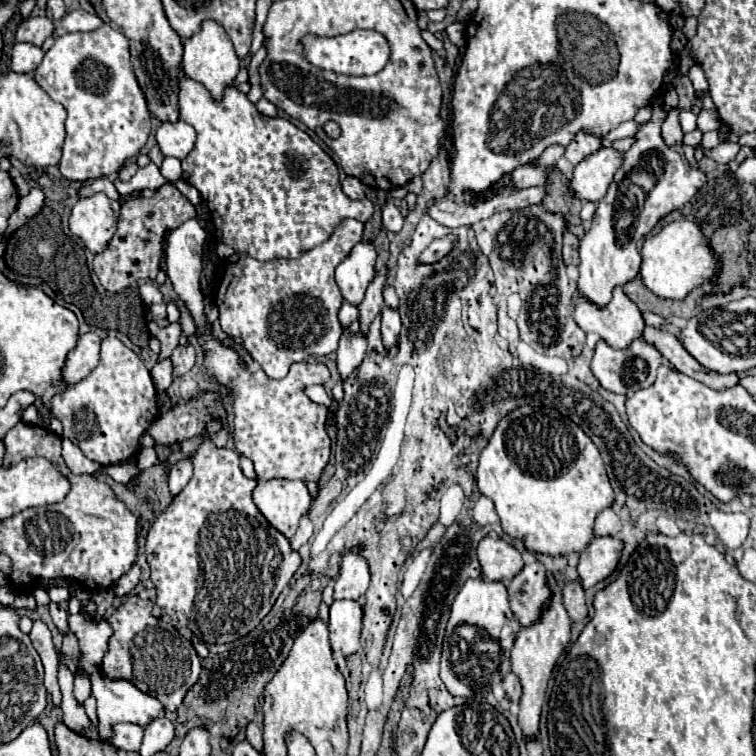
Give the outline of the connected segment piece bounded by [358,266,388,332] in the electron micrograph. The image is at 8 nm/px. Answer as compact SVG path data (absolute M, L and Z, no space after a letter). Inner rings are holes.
M382 266L374 280L370 282L368 290L366 290L366 298L362 300L362 304L358 306L360 310L360 332L368 332L370 322L374 320L374 316L382 310L384 300L382 300L382 290L386 286L386 274L388 274L388 266Z

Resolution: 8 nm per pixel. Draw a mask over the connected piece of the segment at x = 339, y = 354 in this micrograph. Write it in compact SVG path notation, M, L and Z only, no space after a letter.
M344 328L342 338L340 338L340 346L336 350L336 362L338 362L338 372L340 378L348 378L348 374L360 366L360 362L366 356L366 336L360 332L350 332L348 328Z

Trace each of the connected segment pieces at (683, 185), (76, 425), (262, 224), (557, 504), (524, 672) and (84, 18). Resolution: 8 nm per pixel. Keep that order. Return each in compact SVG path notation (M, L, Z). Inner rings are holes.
M654 102L652 118L640 126L640 130L634 134L636 142L622 154L622 166L614 174L614 182L610 184L608 194L598 202L590 228L580 240L578 290L598 306L606 306L610 302L614 286L624 286L638 276L642 258L638 254L636 242L644 238L668 212L690 202L690 198L706 182L702 170L692 168L682 154L666 146L660 130L664 120L664 104ZM644 174L650 176L650 188L638 188L634 184L634 178Z
M118 338L102 340L100 364L74 386L56 394L50 402L54 418L64 426L62 436L72 440L86 458L102 466L134 460L140 450L140 436L156 420L156 390L144 362Z
M186 74L180 76L178 86L180 120L190 124L198 134L194 148L182 160L182 178L192 184L206 206L218 214L214 216L214 224L218 228L216 236L222 244L236 252L246 252L256 260L296 258L328 240L340 220L356 218L366 222L374 214L374 206L368 198L352 202L344 196L334 160L292 122L262 116L236 86L228 86L222 100L214 100L202 84L190 80Z
M518 406L498 422L494 434L480 454L476 482L480 492L492 498L502 528L508 536L524 540L524 546L530 552L544 552L554 556L568 556L574 550L584 550L594 536L594 518L600 510L612 506L614 502L614 492L608 482L600 450L582 432L582 428L548 406Z
M548 572L546 582L552 590L550 600L546 602L540 618L534 624L530 624L530 626L526 626L518 632L514 648L512 648L512 672L520 678L522 688L524 688L524 694L520 698L518 722L520 722L522 732L524 732L526 738L534 738L538 734L540 708L544 704L544 694L546 694L546 688L548 688L548 680L552 678L552 670L554 670L554 664L556 664L558 656L564 652L564 648L568 646L568 640L570 640L572 620L566 614L566 608L562 604L562 594L560 594L560 586L556 584L556 576L552 572Z
M74 10L70 14L66 14L58 28L54 30L54 36L64 36L68 32L90 32L90 30L96 30L98 26L102 26L104 22L96 16L96 14L90 14L90 12L84 12L84 10Z

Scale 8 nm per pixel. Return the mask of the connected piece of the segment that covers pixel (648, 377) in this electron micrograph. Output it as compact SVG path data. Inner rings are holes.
M640 338L634 340L630 346L626 346L622 350L610 348L604 340L600 340L596 344L594 358L592 358L592 372L594 372L594 376L600 380L600 384L606 390L610 390L614 394L626 394L626 396L630 396L630 394L634 394L634 392L638 392L638 390L648 388L650 384L654 384L656 370L658 370L660 364L662 364L662 354L654 346L646 344Z

